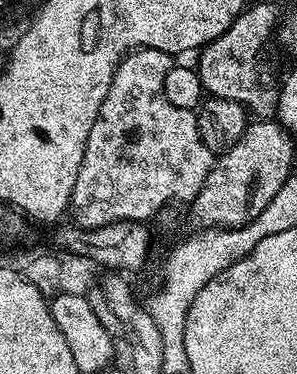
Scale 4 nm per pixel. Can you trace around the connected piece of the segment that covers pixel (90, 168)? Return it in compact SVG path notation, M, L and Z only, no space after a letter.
M132 49L121 63L114 66L112 87L100 103L96 123L88 131L88 143L84 147L84 159L76 175L76 187L72 187L68 210L73 224L80 229L99 229L121 221L149 222L161 208L171 203L189 203L206 184L216 155L200 139L198 114L193 109L172 107L164 96L164 78L176 64L175 58L155 49Z

